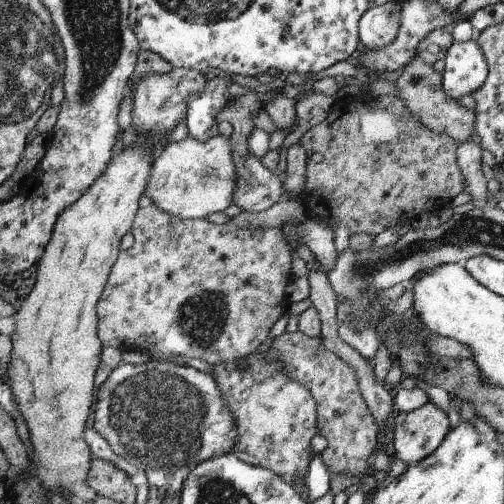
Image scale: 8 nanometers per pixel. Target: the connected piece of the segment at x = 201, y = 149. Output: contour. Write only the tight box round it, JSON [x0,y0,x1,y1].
[144,133,236,219]

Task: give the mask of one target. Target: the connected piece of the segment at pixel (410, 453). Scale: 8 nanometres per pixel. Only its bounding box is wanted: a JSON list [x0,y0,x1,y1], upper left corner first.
[390,402,449,466]

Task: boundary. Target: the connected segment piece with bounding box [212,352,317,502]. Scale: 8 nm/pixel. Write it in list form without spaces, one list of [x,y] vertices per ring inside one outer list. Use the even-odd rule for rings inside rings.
[[[252,353],[248,356],[248,362],[248,369],[244,372],[238,368],[235,362],[213,366],[212,372],[221,389],[221,397],[225,399],[229,409],[236,416],[238,436],[233,453],[248,464],[263,466],[281,475],[308,502],[308,487],[305,485],[304,479],[298,479],[298,476],[308,470],[310,456],[312,456],[310,440],[316,434],[316,398],[304,384],[287,375],[285,367],[281,363],[266,359],[264,353]]]

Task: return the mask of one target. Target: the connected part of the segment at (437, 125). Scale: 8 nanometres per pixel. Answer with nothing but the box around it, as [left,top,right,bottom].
[395,57,476,144]

